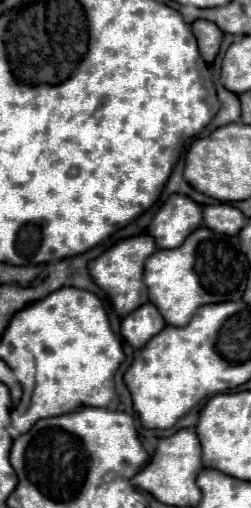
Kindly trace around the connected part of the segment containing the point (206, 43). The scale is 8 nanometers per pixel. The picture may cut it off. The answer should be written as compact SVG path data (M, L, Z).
M194 21L192 23L192 31L198 39L198 47L200 47L200 55L206 63L212 63L214 57L220 51L220 43L222 43L222 31L212 23L212 21Z

